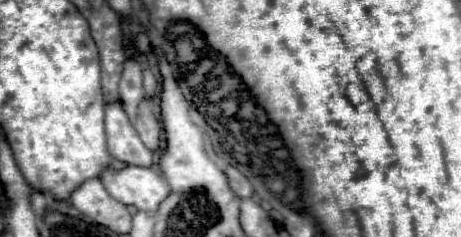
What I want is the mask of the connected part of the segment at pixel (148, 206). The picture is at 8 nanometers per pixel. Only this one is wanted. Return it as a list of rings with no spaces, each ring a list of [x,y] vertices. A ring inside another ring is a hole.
[[[107,166],[99,180],[103,182],[105,190],[119,202],[131,204],[137,210],[157,210],[163,198],[167,198],[167,182],[163,176],[151,168],[139,166],[125,166],[125,168],[111,168]]]

